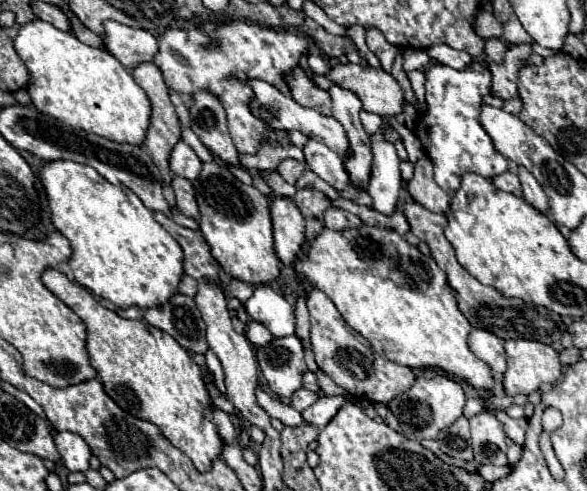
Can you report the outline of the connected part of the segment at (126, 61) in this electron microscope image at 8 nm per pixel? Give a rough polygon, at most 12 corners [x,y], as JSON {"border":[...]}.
{"border":[[114,20],[104,28],[106,50],[126,68],[154,60],[158,40]]}

